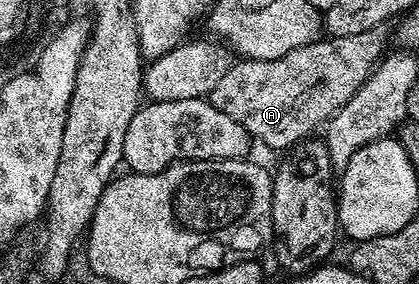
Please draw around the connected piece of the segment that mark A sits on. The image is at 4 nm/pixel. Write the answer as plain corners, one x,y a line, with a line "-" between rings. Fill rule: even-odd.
385,24
375,26
371,30
363,30
363,34
350,36
329,36
318,38
307,46
299,46
299,50
291,50
291,54
283,54
283,58
274,60
238,59
215,82
215,90
211,90
207,97
215,110
223,110
230,118
235,118
239,126
249,131
254,141
262,140
269,148
292,149
310,134
322,127
333,115
357,93
359,86
367,82
374,68
381,63
386,55
385,43
391,40
391,32

